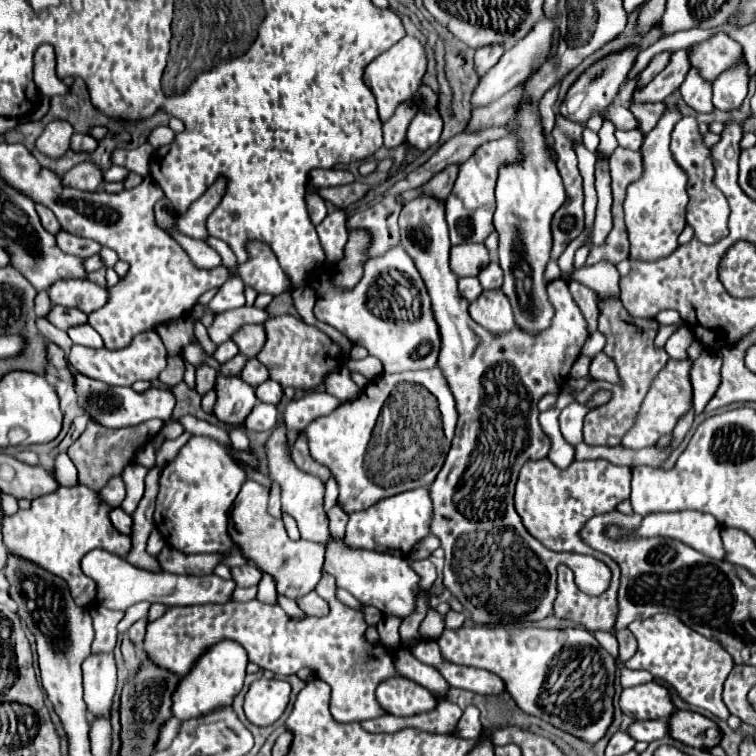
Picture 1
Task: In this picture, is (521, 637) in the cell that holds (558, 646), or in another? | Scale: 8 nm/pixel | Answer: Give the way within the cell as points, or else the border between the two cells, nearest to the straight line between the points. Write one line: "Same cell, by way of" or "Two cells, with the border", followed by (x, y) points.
Same cell, by way of (544, 638)

